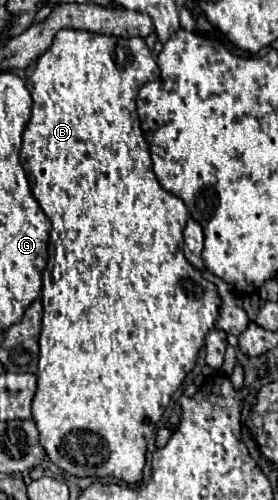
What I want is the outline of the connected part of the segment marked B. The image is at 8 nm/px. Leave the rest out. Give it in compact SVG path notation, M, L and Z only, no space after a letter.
M59 30L51 48L37 58L35 70L27 78L27 90L33 98L33 114L23 132L23 146L19 152L21 166L27 172L31 192L47 218L53 224L51 242L49 242L49 262L43 270L43 326L39 336L39 374L37 374L37 394L33 400L33 420L41 434L41 444L47 456L65 472L73 476L113 476L127 484L137 484L143 476L145 466L145 434L155 432L155 424L163 416L165 406L169 404L173 392L181 386L189 370L193 370L197 354L205 344L207 332L215 326L219 316L219 294L215 286L203 278L203 274L193 268L183 256L183 228L189 220L189 212L183 200L167 192L155 172L149 152L149 144L139 126L135 100L139 88L151 80L159 78L159 68L151 50L143 38L117 38L95 34L87 30Z

